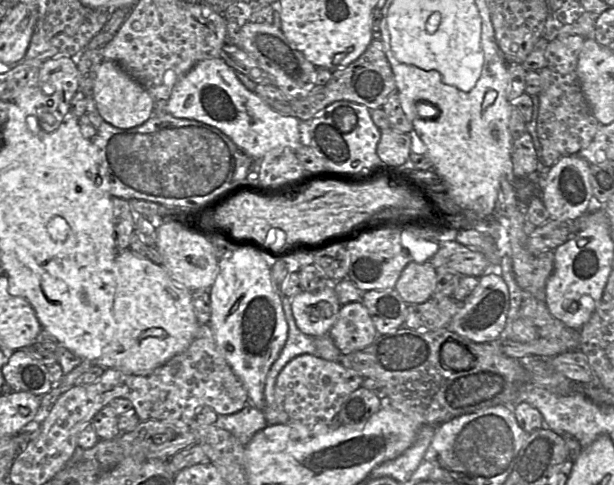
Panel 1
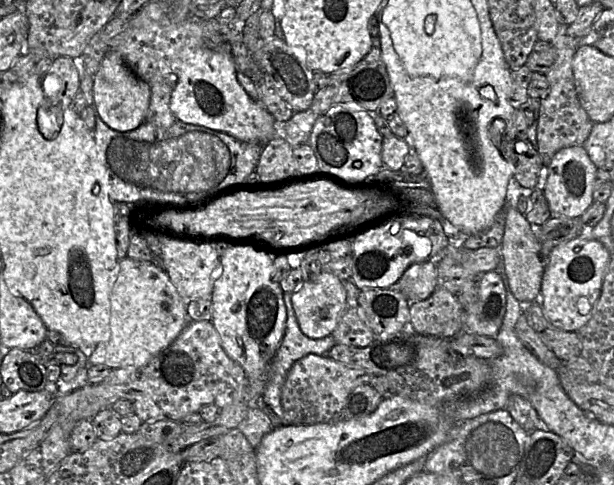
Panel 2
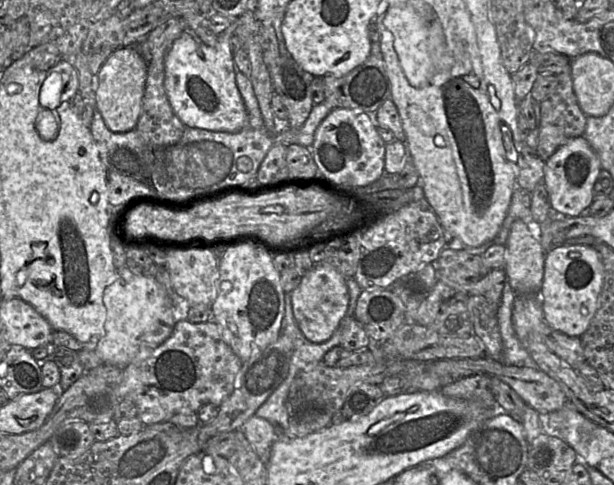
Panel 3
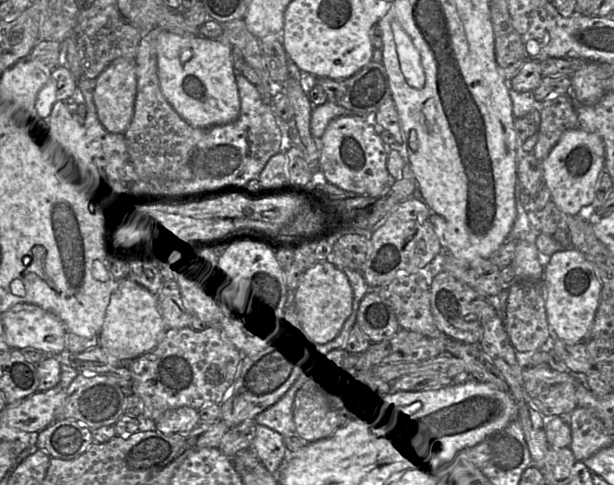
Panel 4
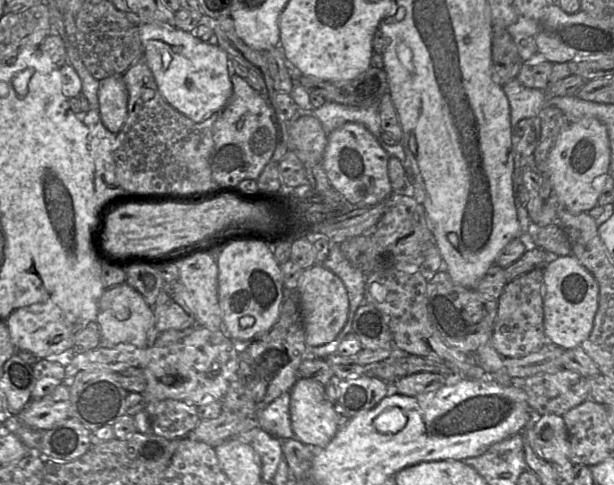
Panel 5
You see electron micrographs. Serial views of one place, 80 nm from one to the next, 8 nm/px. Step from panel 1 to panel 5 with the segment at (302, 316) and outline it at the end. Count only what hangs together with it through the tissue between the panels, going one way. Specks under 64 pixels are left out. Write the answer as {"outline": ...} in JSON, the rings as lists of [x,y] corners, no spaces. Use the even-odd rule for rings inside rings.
{"outline":[[[316,263],[303,269],[293,293],[298,299],[306,345],[318,347],[333,341],[345,325],[349,312],[349,298],[343,281],[328,268]]]}

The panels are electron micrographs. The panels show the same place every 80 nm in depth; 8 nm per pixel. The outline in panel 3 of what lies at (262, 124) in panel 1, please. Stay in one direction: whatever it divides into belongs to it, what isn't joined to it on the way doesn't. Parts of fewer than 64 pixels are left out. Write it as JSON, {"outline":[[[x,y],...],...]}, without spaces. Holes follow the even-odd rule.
{"outline":[[[236,21],[218,35],[214,46],[198,43],[182,33],[169,47],[164,59],[164,88],[173,112],[186,126],[210,131],[238,132],[247,122],[247,111],[235,80],[231,36]]]}

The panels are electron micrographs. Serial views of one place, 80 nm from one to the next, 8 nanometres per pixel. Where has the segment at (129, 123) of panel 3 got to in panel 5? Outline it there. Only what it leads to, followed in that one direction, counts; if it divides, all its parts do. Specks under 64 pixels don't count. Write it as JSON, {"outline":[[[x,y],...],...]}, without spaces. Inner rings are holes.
{"outline":[[[113,75],[100,81],[98,101],[102,123],[111,133],[119,133],[128,112],[128,91],[122,75]]]}

